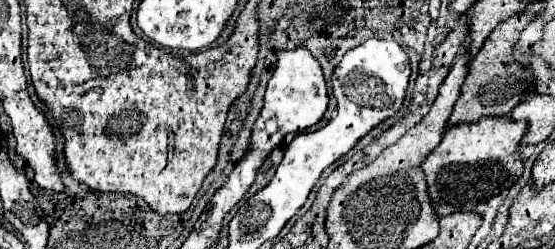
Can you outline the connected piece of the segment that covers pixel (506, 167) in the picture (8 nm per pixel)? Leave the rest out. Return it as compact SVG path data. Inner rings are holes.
M482 118L474 124L448 126L442 142L422 162L426 174L428 196L438 216L454 212L470 212L480 202L510 188L522 174L522 158L514 154L520 138L526 132L526 122L512 118Z

